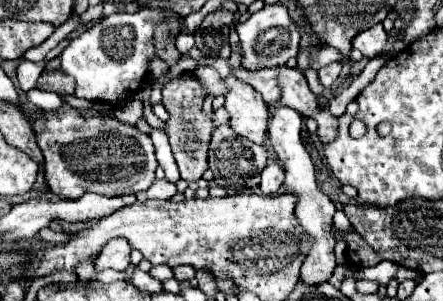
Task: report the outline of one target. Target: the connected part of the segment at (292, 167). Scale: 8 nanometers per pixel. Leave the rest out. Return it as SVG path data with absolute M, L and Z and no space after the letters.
M278 106L272 110L270 120L268 120L268 142L284 168L284 176L286 176L284 186L286 186L288 194L292 194L296 198L296 208L294 208L296 220L304 228L304 232L312 244L308 256L304 258L300 276L306 282L324 282L332 276L332 272L336 268L334 236L332 236L332 228L330 228L336 208L334 208L334 202L316 184L314 164L300 140L300 130L302 130L302 114L298 110L288 108L288 106Z

